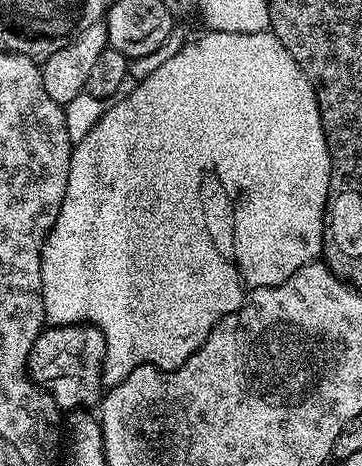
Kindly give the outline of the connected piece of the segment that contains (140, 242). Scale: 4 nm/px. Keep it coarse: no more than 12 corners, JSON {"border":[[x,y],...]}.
{"border":[[206,30],[73,145],[47,321],[179,368],[322,250],[269,30]]}

